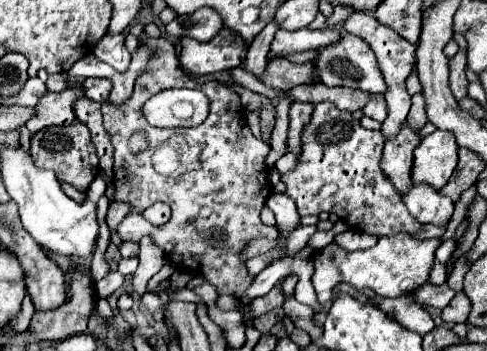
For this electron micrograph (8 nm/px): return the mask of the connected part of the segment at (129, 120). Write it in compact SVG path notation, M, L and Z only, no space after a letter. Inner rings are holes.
M139 23L131 25L131 35L135 35L139 39L139 43L143 43L143 45L149 47L151 59L149 59L145 71L137 77L133 95L125 103L121 103L121 105L103 103L101 105L101 111L103 111L103 127L109 133L111 145L115 149L115 181L113 181L113 185L115 185L115 201L127 203L131 207L131 213L119 223L117 233L119 233L119 237L123 241L135 241L135 243L141 237L149 235L165 251L165 255L175 265L183 265L183 267L189 267L189 269L197 271L199 275L205 275L205 279L215 285L215 289L217 289L219 295L239 297L251 285L251 281L253 281L253 277L249 277L249 273L247 273L245 259L241 255L245 243L251 241L251 239L255 239L255 237L267 237L269 240L276 240L279 237L279 233L277 233L275 227L267 227L259 219L259 211L265 207L267 195L271 195L271 185L269 185L269 179L267 179L269 169L263 163L265 161L265 155L269 153L269 145L263 143L263 141L259 141L249 131L247 121L245 121L245 115L243 115L241 99L239 99L239 95L233 89L229 89L227 85L219 83L219 81L197 83L197 81L185 77L185 73L179 69L179 57L175 53L173 41L169 41L165 37L159 37L159 39L147 37L145 35L145 29ZM171 87L199 89L199 91L203 91L211 99L211 113L205 119L205 123L201 123L199 127L193 127L193 129L185 129L185 135L189 135L193 141L199 141L199 143L205 145L205 149L201 153L201 167L195 169L195 171L177 173L177 175L175 175L175 171L171 171L173 169L171 163L175 163L175 161L171 161L169 141L165 145L161 145L163 143L163 137L171 137L171 129L157 129L157 127L149 125L147 119L143 117L143 111L141 111L143 105L145 105L145 101L149 97L153 97L155 93L159 93L163 89L171 89ZM131 131L145 131L149 135L149 149L147 151L137 153L137 155L133 155L129 151L129 143L127 141L131 137ZM155 201L163 201L163 203L167 203L173 209L171 221L167 225L163 225L163 227L153 227L143 217L143 211L149 205L153 205Z

